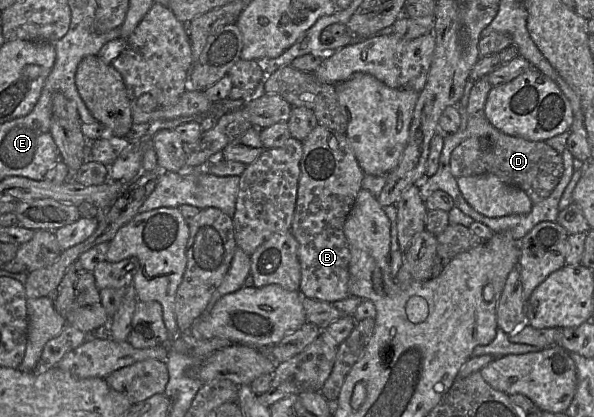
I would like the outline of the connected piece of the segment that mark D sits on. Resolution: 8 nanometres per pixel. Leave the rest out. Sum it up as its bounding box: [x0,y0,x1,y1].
[451,77,564,204]

